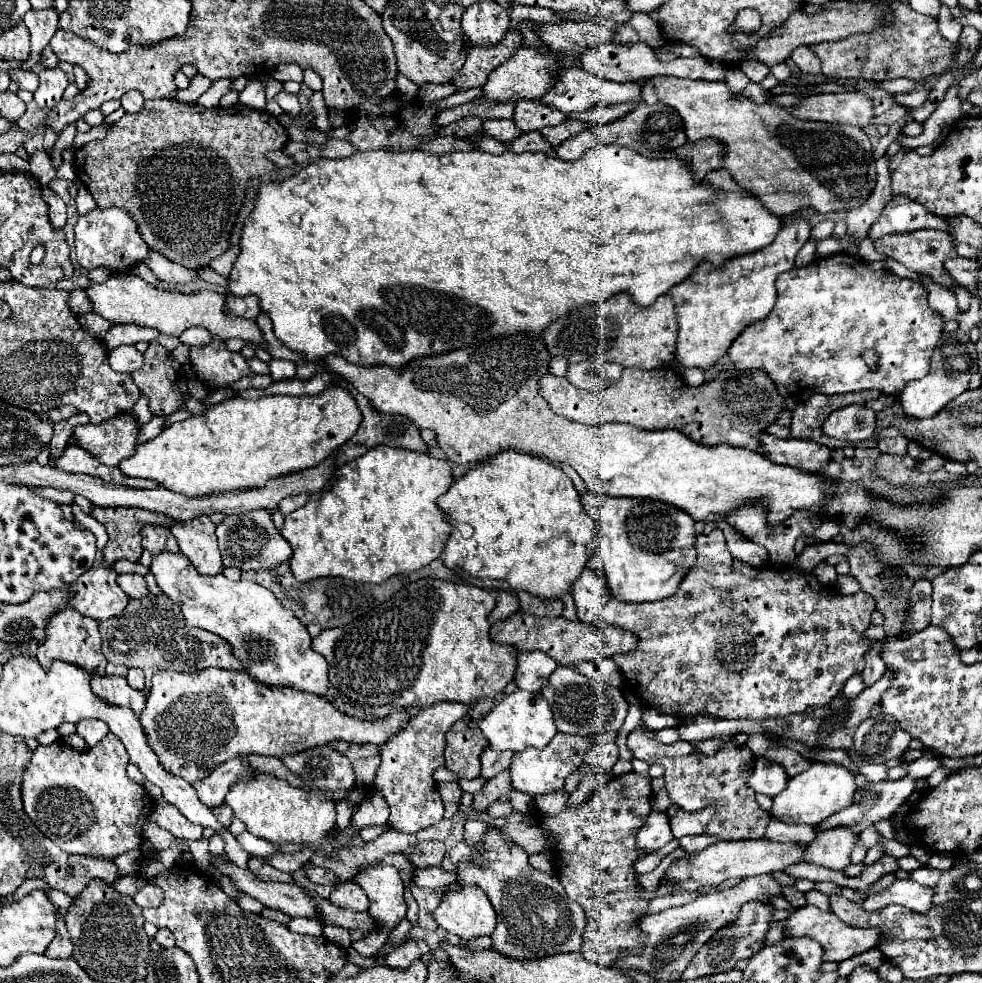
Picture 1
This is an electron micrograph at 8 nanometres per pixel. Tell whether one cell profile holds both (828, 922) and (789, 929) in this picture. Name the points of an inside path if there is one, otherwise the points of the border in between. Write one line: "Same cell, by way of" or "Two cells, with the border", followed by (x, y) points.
Same cell, by way of (804, 924)

